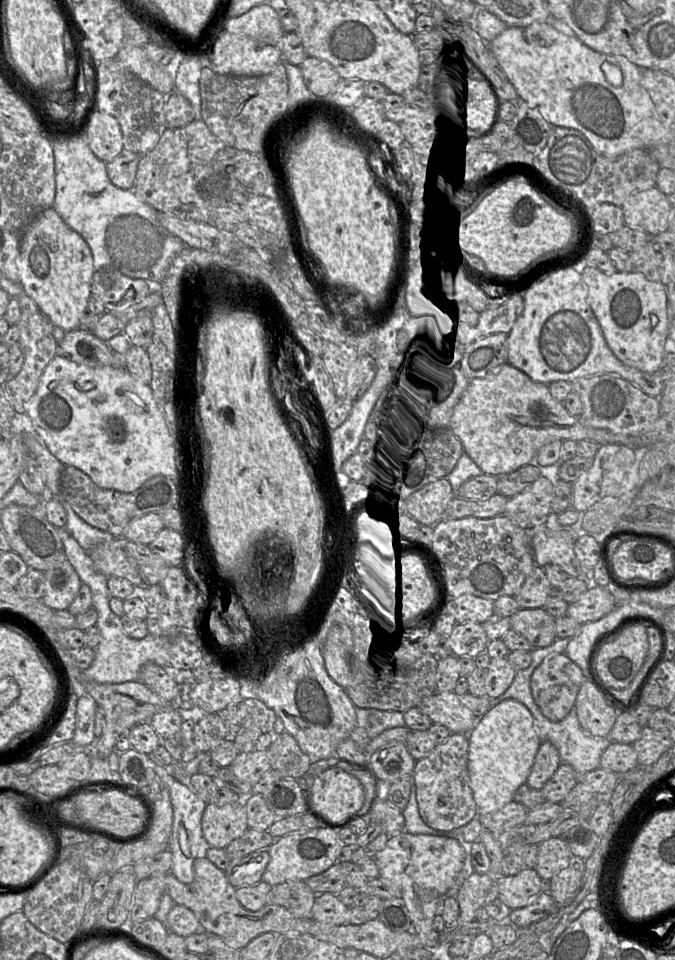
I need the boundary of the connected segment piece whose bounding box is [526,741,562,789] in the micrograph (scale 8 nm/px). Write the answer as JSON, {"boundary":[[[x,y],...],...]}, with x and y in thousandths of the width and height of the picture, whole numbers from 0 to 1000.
{"boundary":[[[801,772],[779,817],[787,822],[803,822],[831,795],[824,778],[813,772]]]}

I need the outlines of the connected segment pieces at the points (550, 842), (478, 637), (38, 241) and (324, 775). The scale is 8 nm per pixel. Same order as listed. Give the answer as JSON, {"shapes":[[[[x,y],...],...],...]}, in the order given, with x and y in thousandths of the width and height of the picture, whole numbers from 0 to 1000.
{"shapes":[[[[816,872],[799,879],[793,906],[803,916],[815,917],[841,900],[846,892],[843,882],[833,872]]],[[[705,647],[677,649],[667,664],[668,681],[677,684],[684,682],[705,684],[724,670],[714,649]]],[[[77,216],[58,222],[36,240],[30,250],[25,278],[34,304],[50,313],[73,334],[95,345],[114,343],[135,309],[138,268],[121,246],[107,240]]],[[[508,802],[474,804],[462,816],[465,843],[495,858],[511,857],[530,846],[541,832],[535,815]]]]}

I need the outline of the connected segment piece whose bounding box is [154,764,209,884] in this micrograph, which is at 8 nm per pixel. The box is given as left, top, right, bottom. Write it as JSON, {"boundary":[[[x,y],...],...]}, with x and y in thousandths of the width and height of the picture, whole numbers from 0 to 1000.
{"boundary":[[[230,796],[228,805],[231,811],[239,817],[239,823],[247,822],[256,843],[255,865],[249,877],[249,885],[255,890],[255,903],[252,909],[268,920],[280,921],[287,916],[287,896],[290,894],[305,893],[305,888],[310,883],[298,865],[298,853],[307,836],[283,821],[277,821],[262,814],[250,805],[250,800]]]}

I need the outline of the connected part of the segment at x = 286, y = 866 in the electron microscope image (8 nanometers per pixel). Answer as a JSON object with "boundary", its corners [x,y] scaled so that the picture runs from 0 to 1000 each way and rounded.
{"boundary":[[[476,859],[461,865],[443,865],[410,873],[397,883],[400,896],[388,911],[388,917],[400,923],[424,918],[453,918],[481,908],[501,899],[507,880],[499,871],[499,865]]]}

